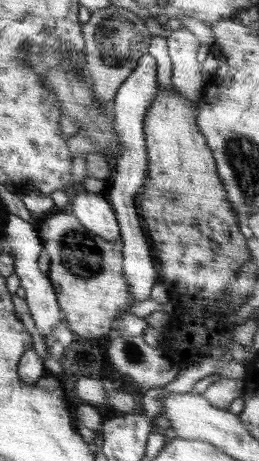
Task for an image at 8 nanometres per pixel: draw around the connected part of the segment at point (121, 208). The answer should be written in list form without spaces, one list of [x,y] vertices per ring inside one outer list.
[[[148,52],[138,61],[136,68],[132,70],[130,76],[122,83],[120,89],[116,92],[116,97],[112,101],[112,108],[115,114],[116,137],[122,143],[123,149],[117,152],[117,157],[113,164],[113,174],[109,183],[108,200],[115,211],[115,218],[119,224],[119,233],[123,240],[123,275],[129,284],[128,292],[131,296],[131,303],[127,309],[119,312],[115,316],[113,326],[116,326],[118,336],[128,334],[130,336],[144,334],[144,331],[153,323],[144,322],[132,313],[132,308],[140,302],[150,298],[152,286],[160,282],[160,274],[156,267],[156,259],[152,248],[146,243],[146,236],[138,224],[138,206],[135,199],[136,192],[142,186],[145,172],[147,172],[147,148],[144,140],[144,119],[146,112],[150,109],[156,93],[158,93],[159,84],[157,83],[157,62]]]

